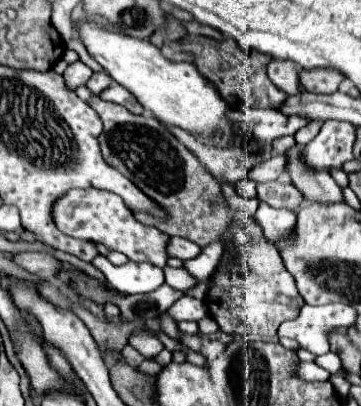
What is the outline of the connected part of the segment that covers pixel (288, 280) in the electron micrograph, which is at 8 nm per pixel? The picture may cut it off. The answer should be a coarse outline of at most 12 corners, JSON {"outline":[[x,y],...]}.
{"outline":[[250,221],[250,275],[218,273],[204,303],[228,335],[274,337],[304,299]]}

